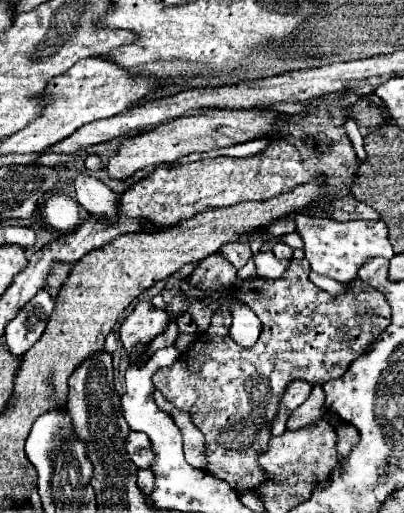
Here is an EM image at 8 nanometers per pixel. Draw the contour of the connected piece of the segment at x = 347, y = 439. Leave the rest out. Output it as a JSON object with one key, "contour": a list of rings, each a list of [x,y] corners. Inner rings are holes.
{"contour":[[[340,424],[340,426],[336,426],[336,432],[338,432],[336,450],[342,458],[346,458],[350,454],[350,450],[358,444],[358,430],[350,424]]]}

